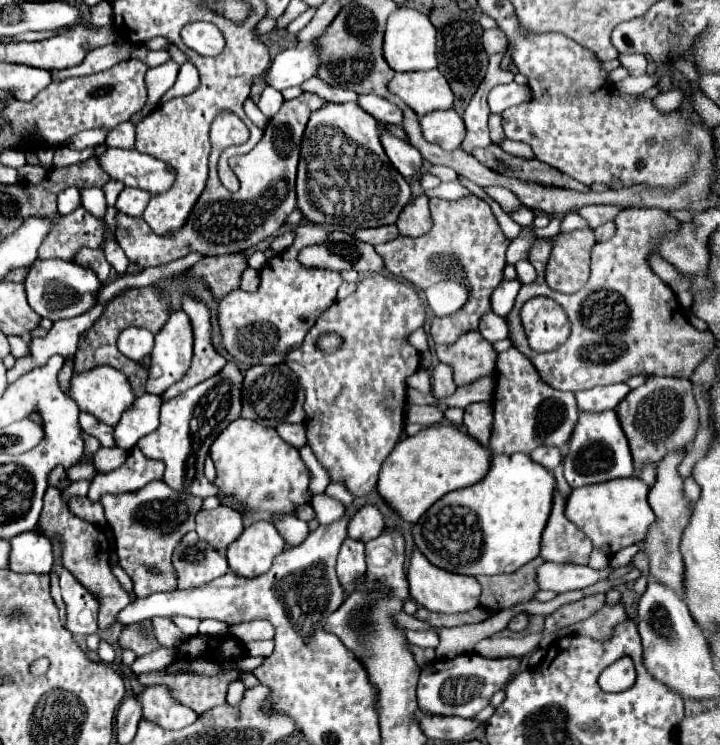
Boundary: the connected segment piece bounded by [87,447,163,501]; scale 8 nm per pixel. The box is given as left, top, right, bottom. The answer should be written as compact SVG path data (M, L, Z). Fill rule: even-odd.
M135 447L129 451L127 461L119 469L95 475L95 479L91 481L87 497L91 501L99 501L99 497L105 493L137 491L137 489L145 487L147 483L161 479L161 477L163 477L163 463L147 459Z

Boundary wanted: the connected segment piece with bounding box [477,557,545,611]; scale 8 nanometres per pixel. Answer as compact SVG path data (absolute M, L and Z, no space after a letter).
M535 557L509 575L477 575L477 581L481 585L481 607L489 611L501 611L519 603L533 601L535 593L539 591L537 569L543 563L545 561L541 557Z

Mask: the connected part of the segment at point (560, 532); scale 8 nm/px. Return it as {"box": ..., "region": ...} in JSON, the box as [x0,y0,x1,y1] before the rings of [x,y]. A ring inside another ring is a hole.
{"box":[541,489,593,563],"region":[[[557,489],[553,493],[553,509],[543,531],[541,541],[541,557],[545,561],[561,561],[561,563],[587,563],[593,551],[589,539],[565,517],[567,499]]]}

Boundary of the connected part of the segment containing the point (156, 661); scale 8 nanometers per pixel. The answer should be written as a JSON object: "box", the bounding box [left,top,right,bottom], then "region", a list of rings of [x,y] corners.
{"box":[131,648,175,674],"region":[[[161,648],[153,653],[137,658],[132,664],[131,669],[135,674],[159,670],[171,664],[175,658],[174,648]]]}

